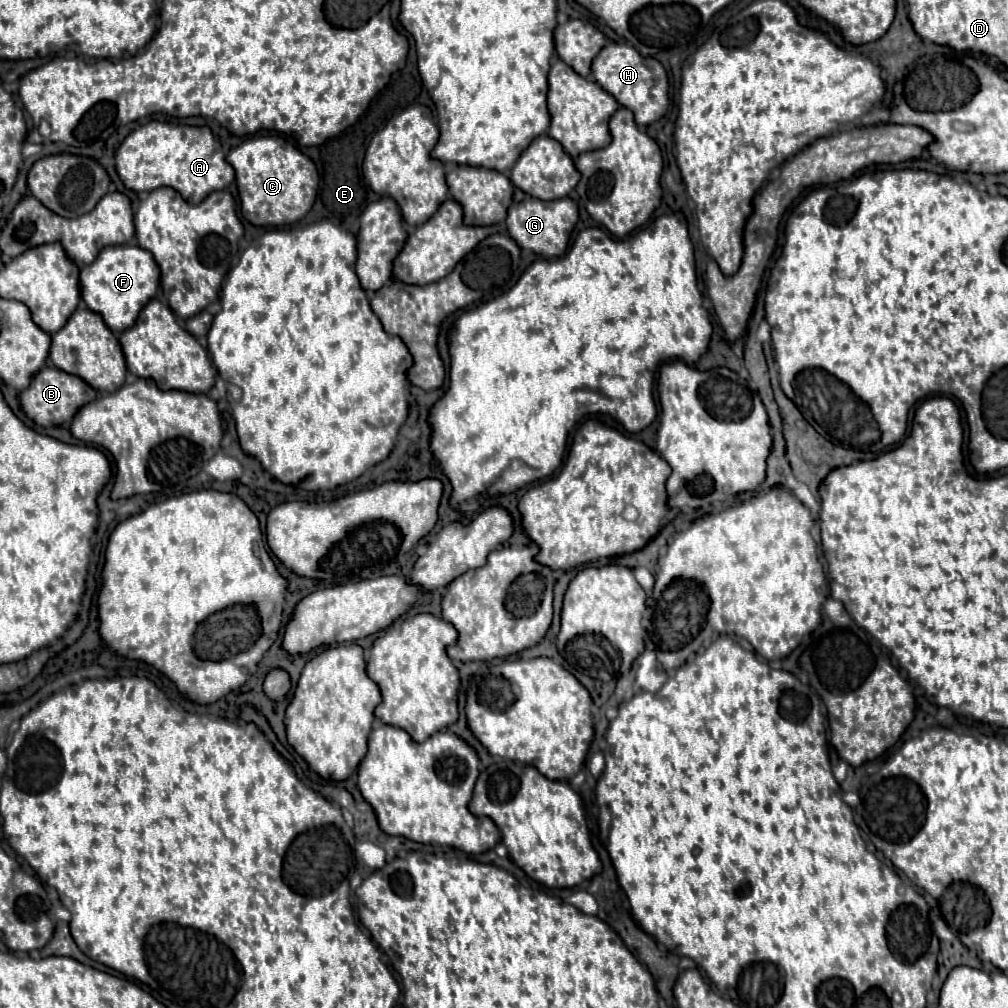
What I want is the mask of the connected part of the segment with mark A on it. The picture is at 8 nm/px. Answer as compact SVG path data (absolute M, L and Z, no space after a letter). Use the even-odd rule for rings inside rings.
M152 120L136 130L132 130L120 148L116 150L116 172L120 174L126 188L132 188L136 192L142 190L156 190L160 186L170 186L182 194L184 200L198 204L202 202L210 192L224 190L234 182L234 168L226 162L222 144L214 138L212 130L208 126L186 126L186 124L168 124Z

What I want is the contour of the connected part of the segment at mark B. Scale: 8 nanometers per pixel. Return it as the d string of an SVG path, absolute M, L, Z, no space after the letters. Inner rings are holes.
M46 366L32 378L30 386L24 392L20 392L20 404L26 416L30 416L36 424L48 428L48 426L62 426L64 422L70 422L82 406L94 400L92 394L96 394L96 390L80 376L62 372L54 366Z

